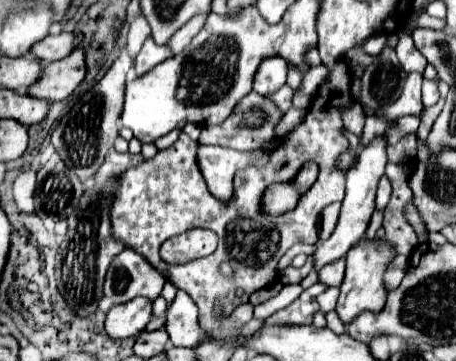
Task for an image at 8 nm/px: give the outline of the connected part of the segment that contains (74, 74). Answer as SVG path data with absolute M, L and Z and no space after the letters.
M75 47L65 59L43 67L39 81L29 87L29 95L47 101L63 101L79 87L79 83L85 79L85 73L85 51Z

